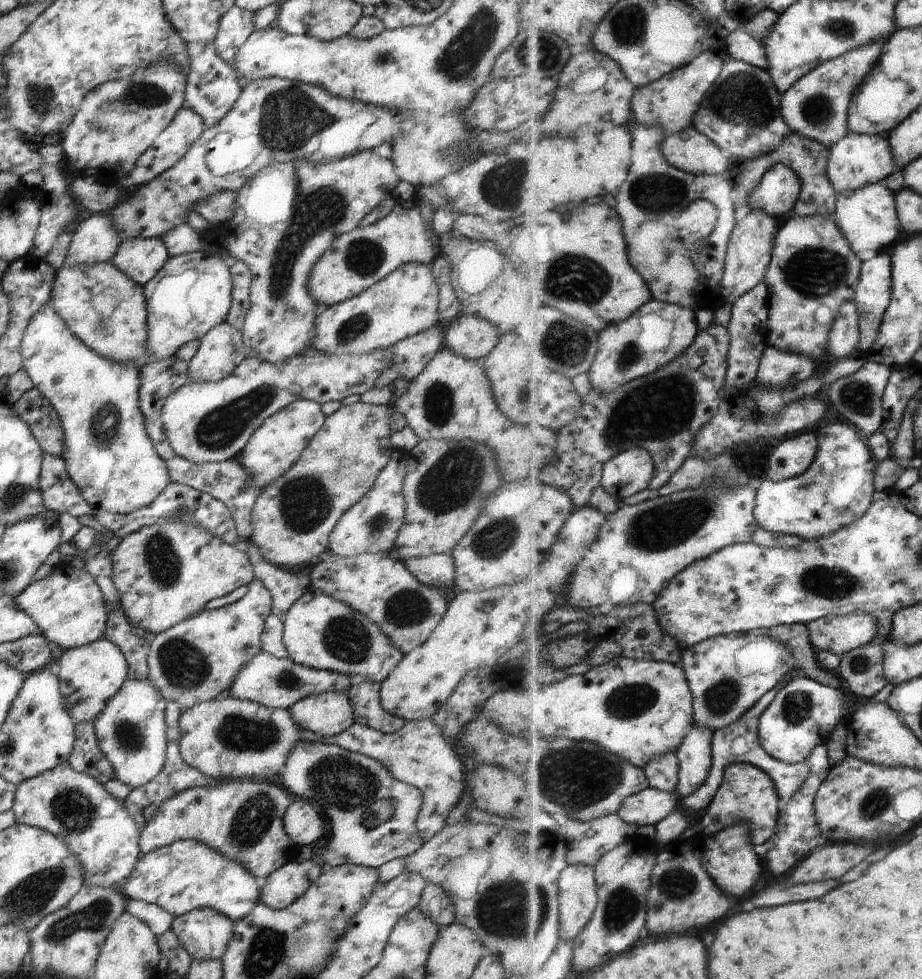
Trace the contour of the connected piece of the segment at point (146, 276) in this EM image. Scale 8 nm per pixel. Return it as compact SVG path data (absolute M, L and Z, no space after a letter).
M133 238L119 244L110 262L136 284L144 286L170 257L162 240Z

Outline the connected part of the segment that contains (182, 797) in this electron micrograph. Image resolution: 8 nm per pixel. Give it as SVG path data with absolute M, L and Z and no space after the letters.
M223 778L212 786L188 789L165 800L155 815L143 826L139 847L146 854L176 841L195 840L241 864L255 877L265 879L290 860L290 851L296 846L284 832L283 818L288 807L298 799L299 796L294 796L276 784L268 784L266 780Z

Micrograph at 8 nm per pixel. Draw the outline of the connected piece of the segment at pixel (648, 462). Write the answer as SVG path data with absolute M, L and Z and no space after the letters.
M646 448L630 449L614 457L605 466L603 487L618 502L640 494L650 486L656 474L654 457Z

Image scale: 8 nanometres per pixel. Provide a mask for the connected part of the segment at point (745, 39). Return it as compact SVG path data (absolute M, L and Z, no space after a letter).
M748 30L734 31L727 34L725 48L731 52L732 58L769 70L769 58L766 47L760 39L756 38Z

